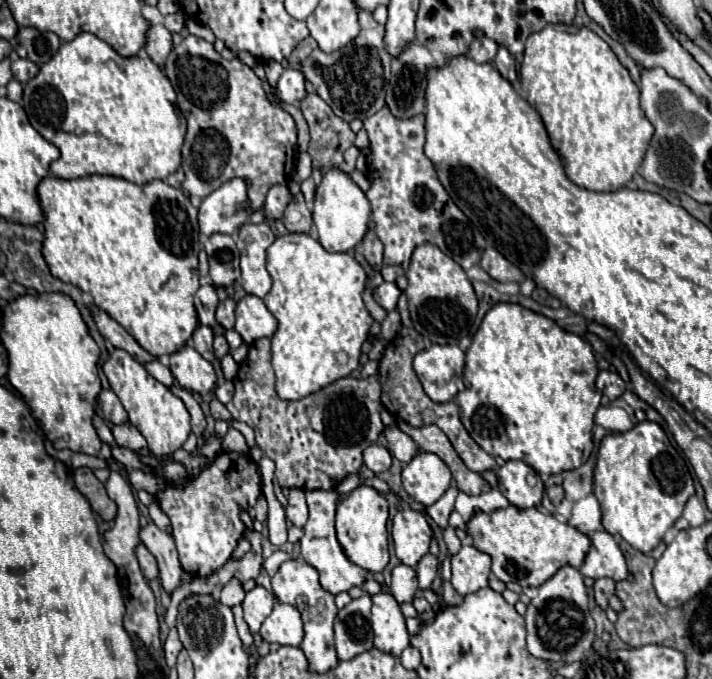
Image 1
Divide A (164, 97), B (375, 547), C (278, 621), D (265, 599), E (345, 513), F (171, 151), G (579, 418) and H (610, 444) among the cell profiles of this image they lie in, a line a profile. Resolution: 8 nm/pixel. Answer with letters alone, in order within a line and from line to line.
A F
B E
C
D
G
H

